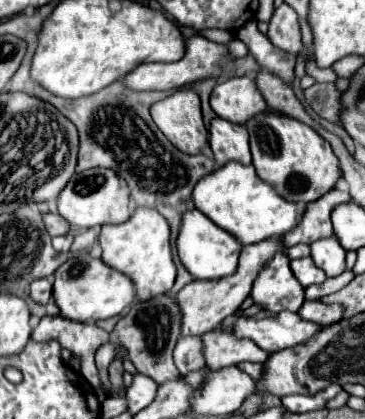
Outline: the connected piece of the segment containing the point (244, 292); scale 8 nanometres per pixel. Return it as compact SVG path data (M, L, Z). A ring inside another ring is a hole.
M269 238L263 240L259 244L251 244L245 246L241 250L239 256L239 264L235 274L229 274L225 278L219 280L193 280L191 284L187 284L179 294L177 294L177 302L181 306L183 312L183 324L181 324L181 332L183 336L203 336L205 332L221 326L221 322L235 314L239 310L239 306L243 304L243 300L251 294L253 282L259 276L259 272L267 266L267 262L277 254L277 252L285 252L287 248L283 246L281 238Z

